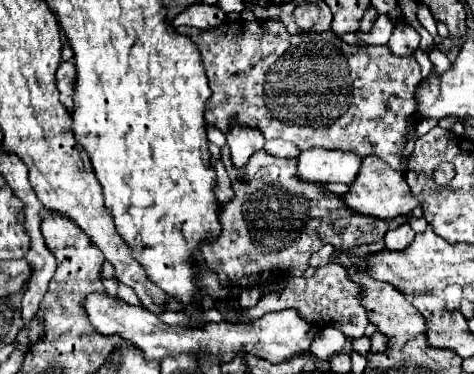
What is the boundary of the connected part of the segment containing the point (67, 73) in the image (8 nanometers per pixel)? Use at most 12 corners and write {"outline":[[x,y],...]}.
{"outline":[[62,62],[56,72],[60,100],[72,110],[74,64]]}

